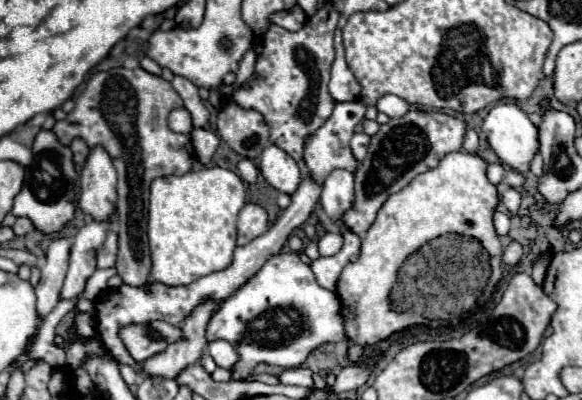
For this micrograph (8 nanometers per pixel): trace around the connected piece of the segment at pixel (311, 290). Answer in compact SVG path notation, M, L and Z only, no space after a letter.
M279 253L249 283L225 299L209 321L207 339L225 339L231 343L239 355L239 361L231 367L231 379L247 379L259 363L279 365L283 369L299 367L319 345L343 341L343 321L341 299L317 283L311 267L301 261L299 253Z

